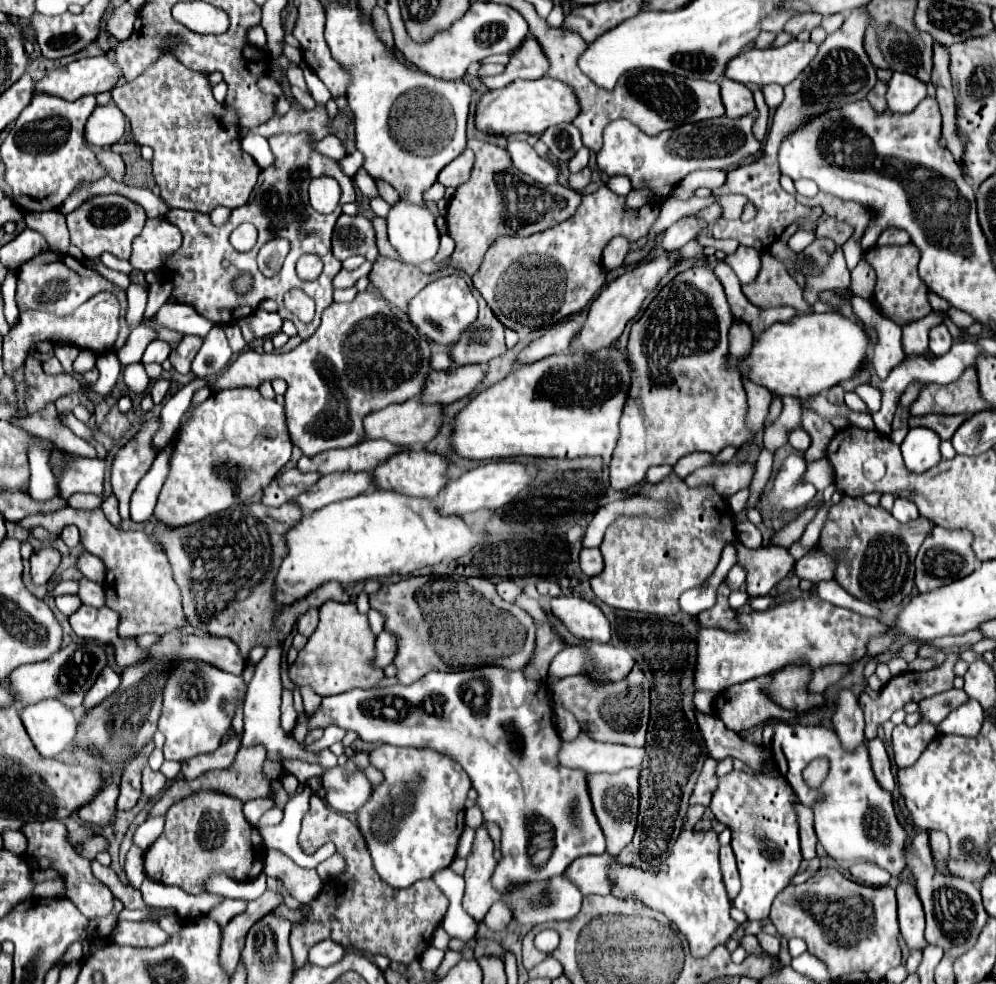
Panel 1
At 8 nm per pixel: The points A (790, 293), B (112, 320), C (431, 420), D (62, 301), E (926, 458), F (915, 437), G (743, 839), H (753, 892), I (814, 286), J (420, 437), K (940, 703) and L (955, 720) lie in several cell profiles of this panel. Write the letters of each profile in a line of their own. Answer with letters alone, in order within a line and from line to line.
A
B
C J
D
E F
G H
I
K
L

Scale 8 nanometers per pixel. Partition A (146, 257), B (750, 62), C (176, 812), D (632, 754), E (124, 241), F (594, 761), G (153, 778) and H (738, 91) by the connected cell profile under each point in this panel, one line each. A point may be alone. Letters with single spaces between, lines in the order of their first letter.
A
B
C
D F
E
G
H

